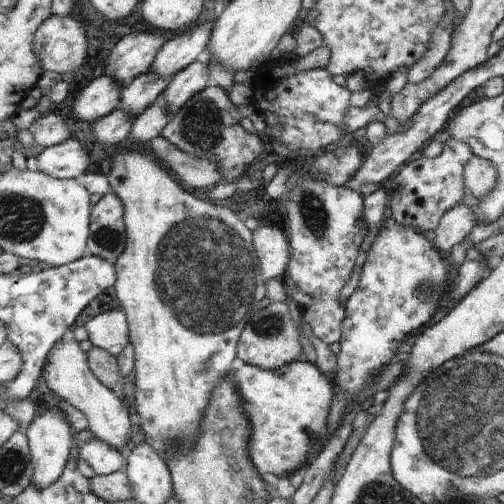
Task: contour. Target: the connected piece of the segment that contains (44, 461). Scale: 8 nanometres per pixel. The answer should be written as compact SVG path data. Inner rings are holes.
M46 407L37 413L33 421L25 428L24 433L27 436L29 451L34 463L31 482L45 489L56 482L63 473L63 468L77 444L75 432L69 425L65 414L58 407Z

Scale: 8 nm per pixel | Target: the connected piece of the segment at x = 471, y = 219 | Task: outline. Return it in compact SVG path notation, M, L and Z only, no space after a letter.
M461 203L451 208L442 216L436 234L436 248L442 255L448 257L452 246L463 242L476 226L477 218L472 207Z

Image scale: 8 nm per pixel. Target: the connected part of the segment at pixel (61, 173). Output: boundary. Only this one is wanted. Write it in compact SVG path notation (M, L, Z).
M70 138L62 144L46 147L36 159L38 169L52 178L77 179L88 170L91 163L88 154L88 149L78 139Z

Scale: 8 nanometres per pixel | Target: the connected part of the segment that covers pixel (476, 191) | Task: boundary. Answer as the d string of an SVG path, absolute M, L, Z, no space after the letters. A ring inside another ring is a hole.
M474 155L464 167L464 182L472 196L482 201L497 184L497 170L486 159Z

